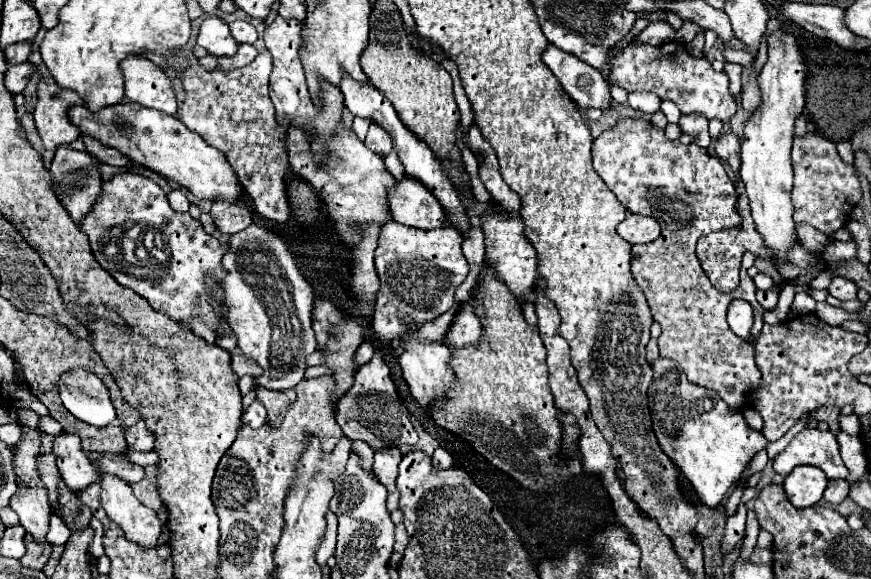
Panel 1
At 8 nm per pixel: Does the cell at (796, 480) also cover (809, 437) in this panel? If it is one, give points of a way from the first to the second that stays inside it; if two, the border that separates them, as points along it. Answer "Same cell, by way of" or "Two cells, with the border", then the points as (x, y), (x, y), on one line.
Two cells, with the border (784, 477), (788, 476), (795, 467), (809, 466), (821, 468), (821, 471), (824, 471), (829, 479)

